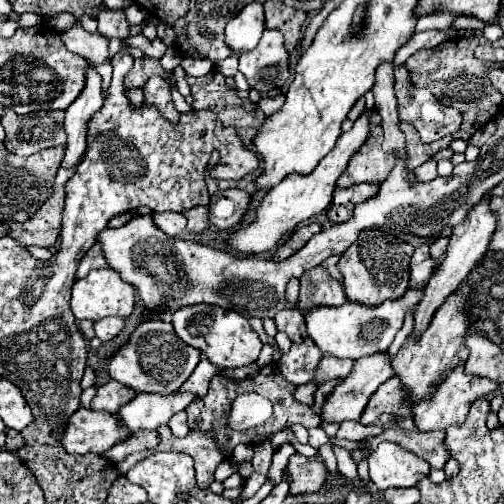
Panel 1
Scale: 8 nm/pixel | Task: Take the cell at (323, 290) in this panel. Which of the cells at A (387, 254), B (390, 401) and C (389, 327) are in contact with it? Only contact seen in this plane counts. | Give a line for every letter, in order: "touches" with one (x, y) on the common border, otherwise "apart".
A: touches (344, 292)
B: apart
C: touches (326, 306)

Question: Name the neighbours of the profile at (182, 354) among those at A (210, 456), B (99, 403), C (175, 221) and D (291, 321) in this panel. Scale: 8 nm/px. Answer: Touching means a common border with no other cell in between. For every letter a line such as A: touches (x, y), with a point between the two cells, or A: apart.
A: apart
B: touches (124, 385)
C: apart
D: apart

